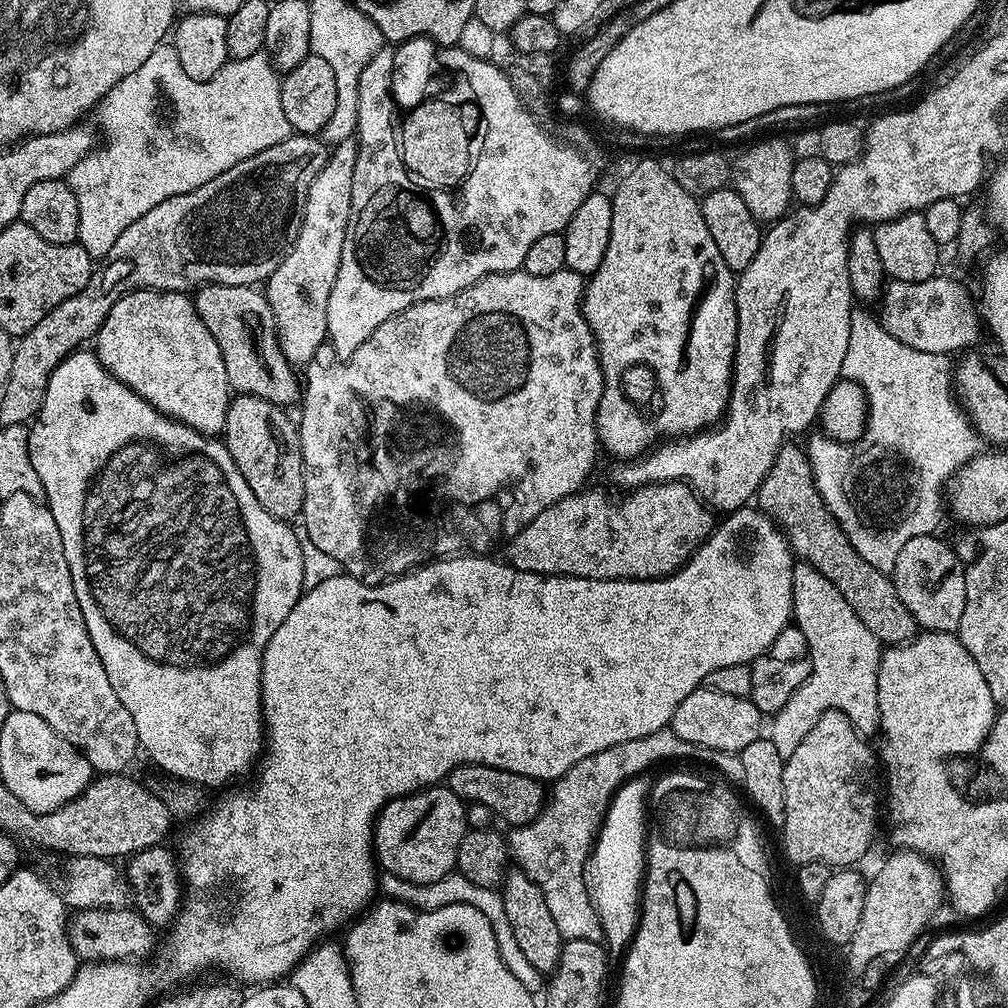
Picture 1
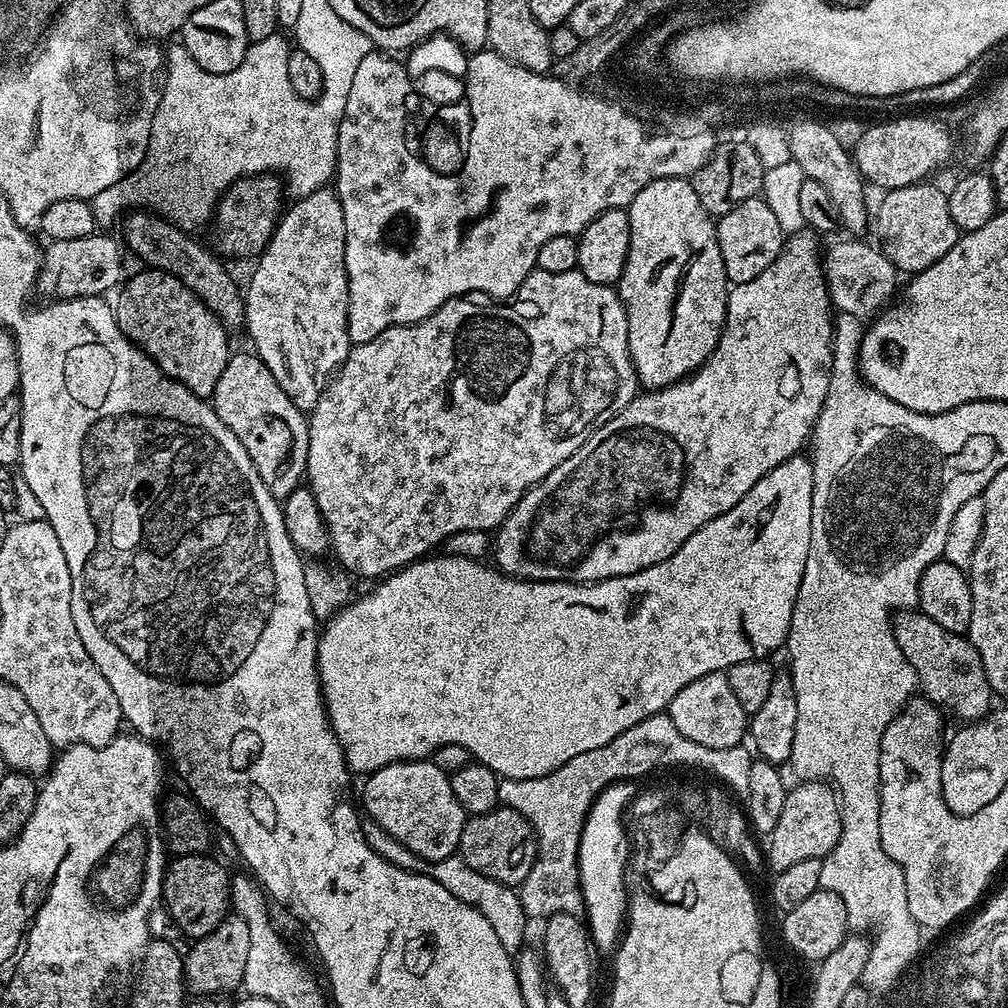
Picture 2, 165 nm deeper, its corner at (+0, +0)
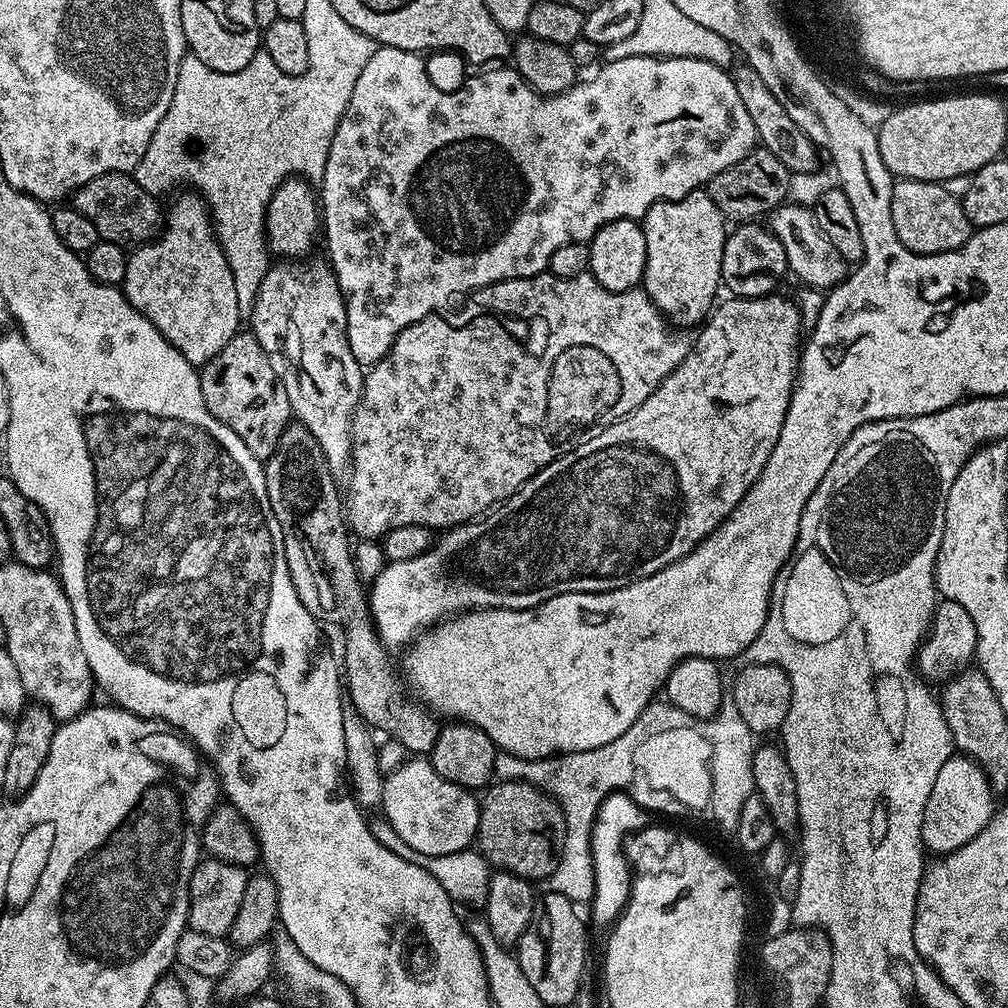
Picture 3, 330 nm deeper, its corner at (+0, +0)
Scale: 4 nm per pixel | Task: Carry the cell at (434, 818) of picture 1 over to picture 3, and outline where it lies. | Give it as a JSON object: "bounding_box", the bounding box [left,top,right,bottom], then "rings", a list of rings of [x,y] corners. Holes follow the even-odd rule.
{"bounding_box":[381,759,480,856],"rings":[[[405,759],[403,764],[399,764],[395,770],[383,777],[383,785],[381,796],[383,819],[388,820],[390,826],[398,830],[398,838],[402,838],[402,842],[407,842],[412,849],[418,850],[418,854],[441,856],[473,847],[480,821],[480,800],[472,797],[475,795],[469,789],[442,778],[442,774],[434,770],[431,759]]]}

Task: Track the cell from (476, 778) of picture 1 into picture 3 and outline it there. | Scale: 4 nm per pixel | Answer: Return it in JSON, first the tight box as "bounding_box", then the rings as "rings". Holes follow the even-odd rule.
{"bounding_box":[263,422,441,754],"rings":[[[298,422],[289,423],[274,454],[270,459],[263,461],[263,466],[266,494],[270,498],[270,510],[274,510],[274,518],[278,518],[278,526],[282,530],[284,553],[290,578],[294,582],[294,590],[298,590],[298,598],[314,613],[317,621],[325,625],[337,624],[344,631],[342,680],[354,700],[358,714],[366,721],[368,727],[380,734],[385,732],[388,735],[385,737],[389,741],[401,744],[405,753],[431,754],[434,742],[438,742],[441,721],[425,705],[414,702],[413,697],[405,692],[398,676],[396,681],[396,676],[392,673],[391,662],[384,657],[386,649],[376,633],[376,626],[372,623],[372,614],[368,607],[369,593],[365,585],[364,588],[360,585],[360,576],[356,573],[355,562],[352,561],[352,548],[348,545],[350,529],[346,523],[345,509],[342,507],[342,492],[336,487],[330,474],[330,466],[326,466],[322,446],[318,446],[314,434],[310,434],[306,426]]]}

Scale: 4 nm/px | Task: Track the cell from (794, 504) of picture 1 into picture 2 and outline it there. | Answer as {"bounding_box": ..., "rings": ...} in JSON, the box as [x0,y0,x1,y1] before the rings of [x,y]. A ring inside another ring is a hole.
{"bounding_box":[892,610,994,722],"rings":[[[919,610],[897,611],[892,617],[892,633],[914,670],[919,691],[937,708],[953,712],[960,722],[975,722],[988,715],[994,693],[986,680],[986,670],[982,670],[982,658],[978,658],[978,650],[967,635],[946,631]]]}

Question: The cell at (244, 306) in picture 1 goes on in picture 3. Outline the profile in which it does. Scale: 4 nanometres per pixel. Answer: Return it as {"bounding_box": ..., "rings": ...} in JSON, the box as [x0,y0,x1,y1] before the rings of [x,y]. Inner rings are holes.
{"bounding_box":[70,172,166,250],"rings":[[[107,172],[98,178],[90,178],[90,182],[76,189],[70,200],[71,207],[76,208],[78,214],[94,222],[101,240],[118,244],[125,250],[147,244],[160,235],[166,215],[160,203],[157,197],[138,186],[135,175],[126,172]]]}

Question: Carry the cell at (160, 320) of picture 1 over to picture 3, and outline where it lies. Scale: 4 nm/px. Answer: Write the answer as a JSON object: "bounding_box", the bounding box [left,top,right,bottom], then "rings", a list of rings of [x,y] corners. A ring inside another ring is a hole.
{"bounding_box":[122,190,242,366],"rings":[[[184,190],[181,192],[184,193],[182,193],[181,196],[178,197],[172,205],[167,205],[166,215],[164,217],[164,222],[160,235],[157,236],[154,240],[149,240],[147,244],[139,245],[139,247],[137,247],[135,251],[133,251],[131,255],[129,255],[128,265],[126,266],[126,278],[124,279],[124,283],[122,285],[122,291],[126,299],[130,302],[130,306],[134,306],[134,310],[138,310],[139,312],[141,312],[141,314],[143,314],[143,316],[145,316],[146,318],[150,318],[150,322],[154,322],[154,326],[156,327],[156,329],[158,329],[158,331],[161,332],[165,336],[165,338],[167,338],[167,340],[171,342],[173,346],[175,346],[178,351],[180,351],[180,353],[182,354],[182,358],[186,358],[186,362],[190,362],[191,364],[197,366],[202,366],[206,362],[210,362],[210,358],[214,358],[214,354],[219,354],[222,351],[222,346],[226,346],[226,342],[230,342],[230,338],[234,338],[236,336],[236,333],[241,331],[242,324],[240,323],[242,323],[242,317],[240,315],[240,311],[238,310],[238,293],[236,293],[236,291],[234,290],[234,274],[230,274],[230,266],[226,262],[226,254],[222,250],[222,246],[220,245],[220,243],[216,241],[216,230],[212,227],[212,214],[209,206],[206,201],[204,201],[204,197],[197,194],[195,191]]]}

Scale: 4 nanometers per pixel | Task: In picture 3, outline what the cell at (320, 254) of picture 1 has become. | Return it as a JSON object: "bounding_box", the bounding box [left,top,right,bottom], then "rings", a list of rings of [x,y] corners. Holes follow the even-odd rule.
{"bounding_box":[250,262,366,490],"rings":[[[321,262],[321,264],[308,264],[305,268],[269,267],[266,278],[262,278],[262,286],[258,290],[258,298],[252,307],[250,323],[252,323],[252,325],[250,325],[250,331],[252,335],[258,338],[262,350],[266,350],[268,355],[273,358],[279,358],[279,356],[281,356],[281,358],[292,367],[292,372],[286,372],[286,370],[280,372],[280,381],[286,390],[286,398],[292,407],[293,417],[295,417],[302,426],[306,426],[306,430],[310,430],[310,434],[314,434],[318,446],[322,446],[322,454],[326,458],[326,466],[330,466],[330,474],[334,478],[336,487],[341,490],[347,489],[350,478],[352,477],[352,419],[356,413],[358,402],[362,398],[366,372],[361,364],[354,358],[354,350],[350,350],[350,342],[346,334],[346,302],[344,301],[344,295],[338,286],[336,275],[332,272],[331,267],[324,262]]]}

